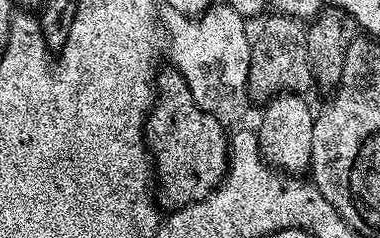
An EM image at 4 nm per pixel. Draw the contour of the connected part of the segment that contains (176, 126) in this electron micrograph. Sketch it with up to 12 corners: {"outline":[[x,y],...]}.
{"outline":[[177,69],[156,77],[144,136],[157,204],[202,201],[226,178],[227,126]]}

